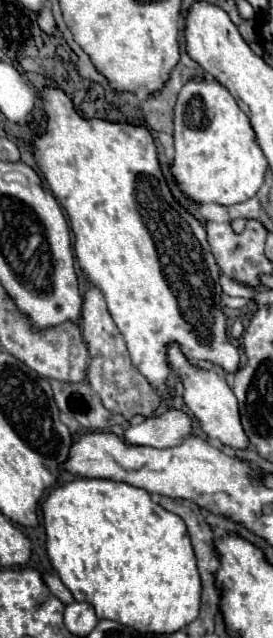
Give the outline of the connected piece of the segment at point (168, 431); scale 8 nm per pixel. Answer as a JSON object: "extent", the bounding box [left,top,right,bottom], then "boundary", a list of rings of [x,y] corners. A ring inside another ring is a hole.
{"extent":[124,407,192,449],"boundary":[[[170,407],[162,415],[148,417],[140,425],[128,427],[124,439],[130,445],[150,445],[162,449],[180,445],[190,435],[192,435],[192,419],[184,411]]]}

